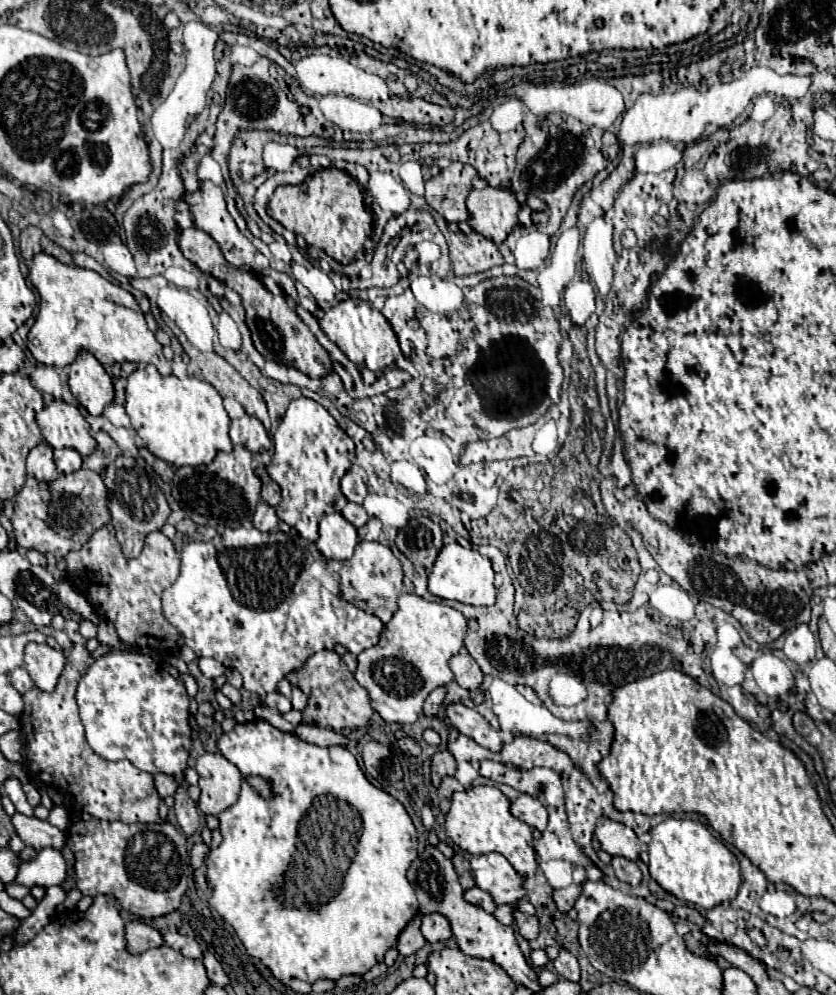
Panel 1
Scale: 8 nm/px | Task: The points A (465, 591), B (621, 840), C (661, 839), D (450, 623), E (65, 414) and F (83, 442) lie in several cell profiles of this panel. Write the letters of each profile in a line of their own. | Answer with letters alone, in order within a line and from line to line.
A
B
C
D
E F

